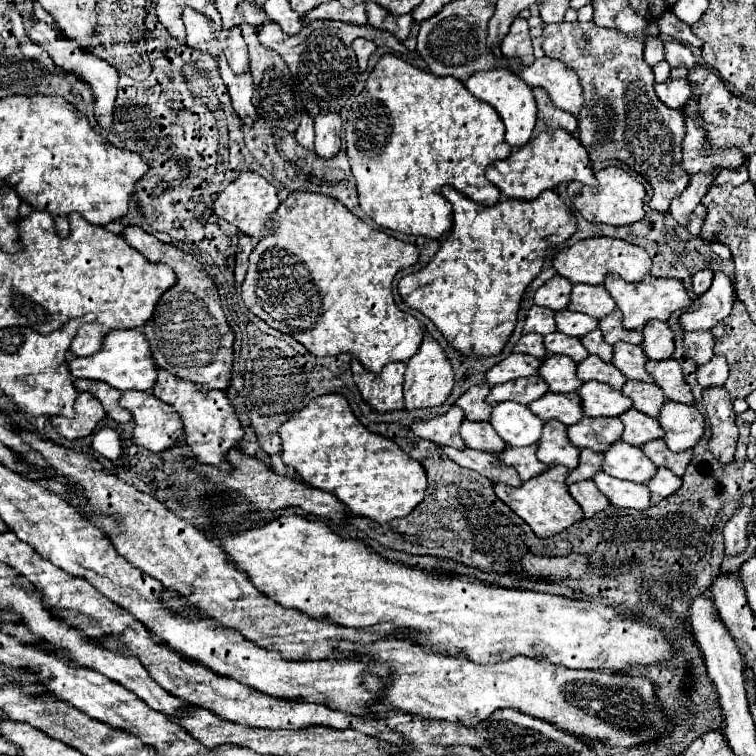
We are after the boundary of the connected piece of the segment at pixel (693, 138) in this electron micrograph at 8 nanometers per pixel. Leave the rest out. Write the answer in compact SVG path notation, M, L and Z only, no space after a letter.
M692 95L682 107L686 135L682 139L682 169L690 175L714 173L722 169L740 169L744 165L744 155L738 147L712 149L708 145L708 133L702 127L702 115L698 109L696 95Z

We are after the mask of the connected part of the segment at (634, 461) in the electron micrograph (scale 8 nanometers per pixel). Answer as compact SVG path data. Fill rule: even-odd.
M618 441L612 443L602 455L602 471L612 477L646 483L656 473L656 465L652 465L652 461L640 451L640 447L632 447L628 443Z

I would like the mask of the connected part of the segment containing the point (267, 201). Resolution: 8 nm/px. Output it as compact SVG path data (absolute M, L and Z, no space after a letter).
M242 171L216 199L214 203L214 213L218 217L222 217L224 221L236 225L242 233L246 233L248 237L256 237L262 239L266 235L273 233L272 229L266 227L270 215L276 211L276 207L280 205L280 199L276 195L274 185L270 185L262 175L254 173L254 171Z

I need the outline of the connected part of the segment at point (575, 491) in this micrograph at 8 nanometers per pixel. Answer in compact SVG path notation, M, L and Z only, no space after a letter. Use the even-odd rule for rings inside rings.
M588 479L588 481L580 481L580 483L572 483L568 487L572 499L580 505L584 517L592 517L594 513L606 509L610 503L608 499L596 489L596 485Z

